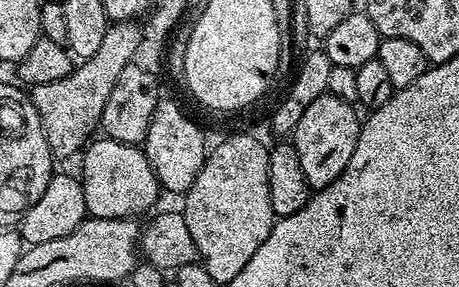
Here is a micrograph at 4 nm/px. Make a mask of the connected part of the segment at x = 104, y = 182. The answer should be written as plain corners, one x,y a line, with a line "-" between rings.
107,139
93,140
83,150
84,173
82,172
82,184
86,195
86,207
88,217
101,217
102,219
125,219
139,218
139,213
144,213
156,200
162,196
160,181
154,175
154,171
148,162
148,156
144,154
143,148
126,143
118,143

